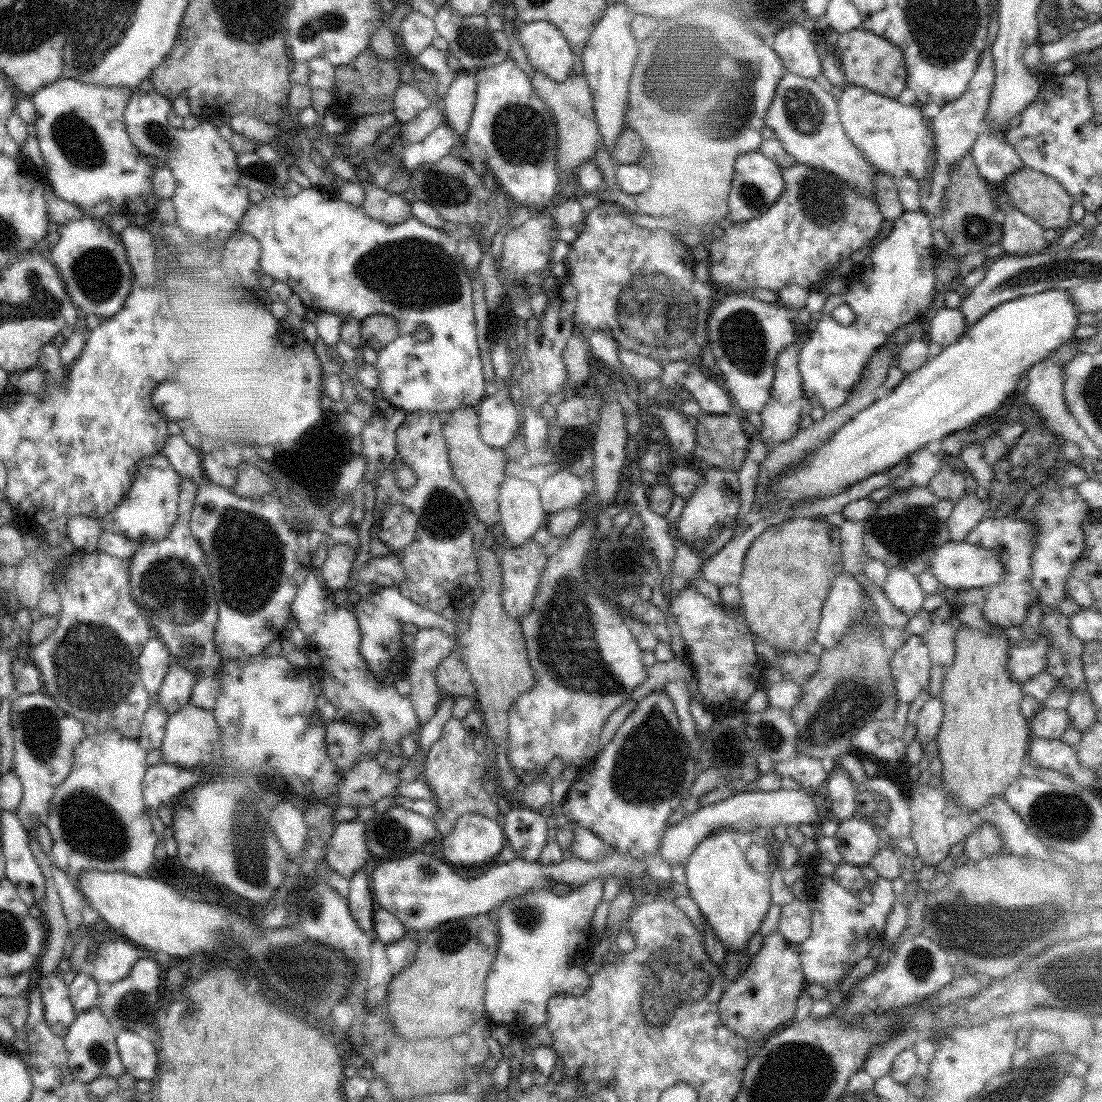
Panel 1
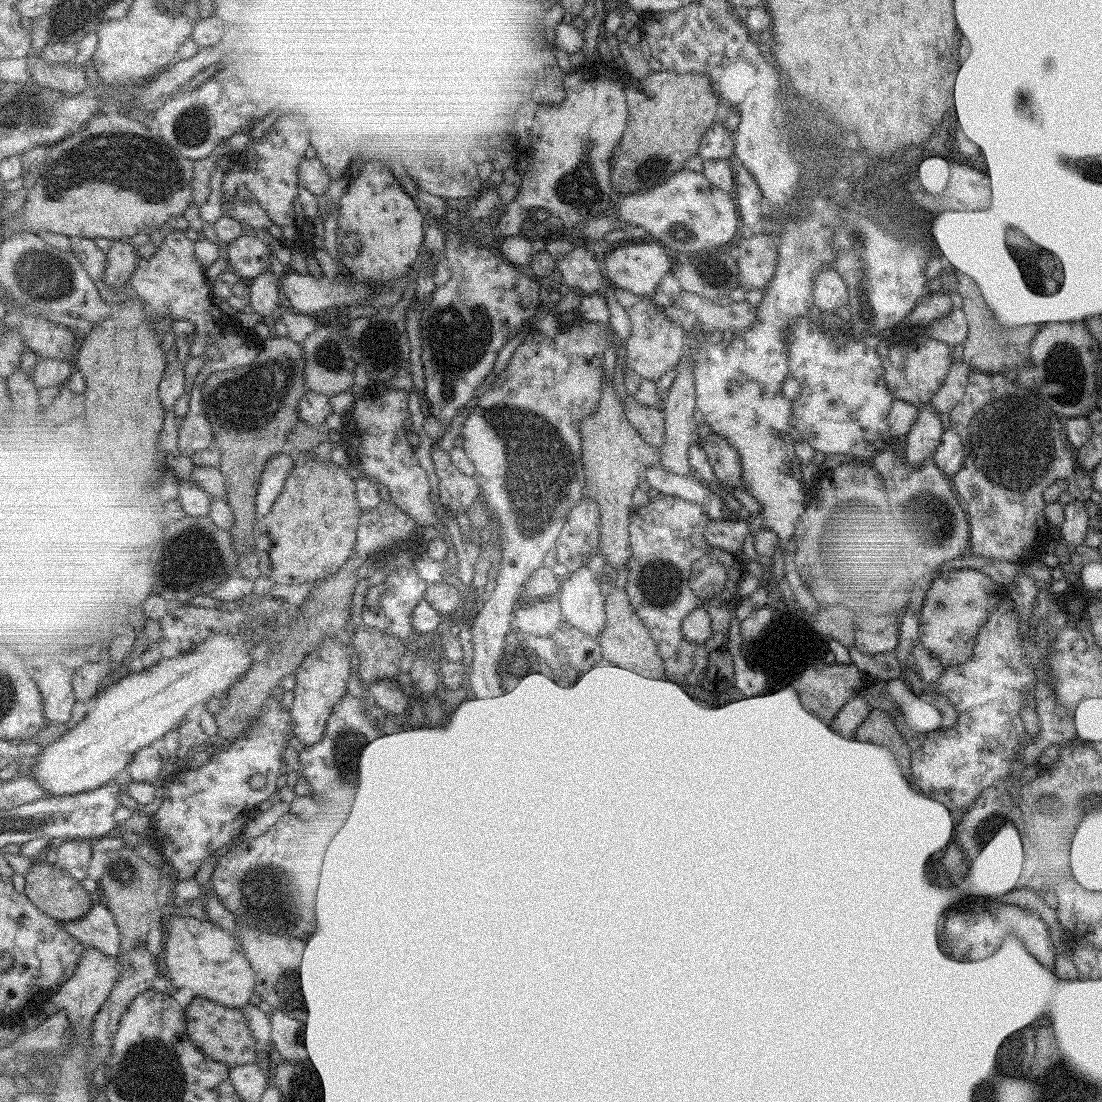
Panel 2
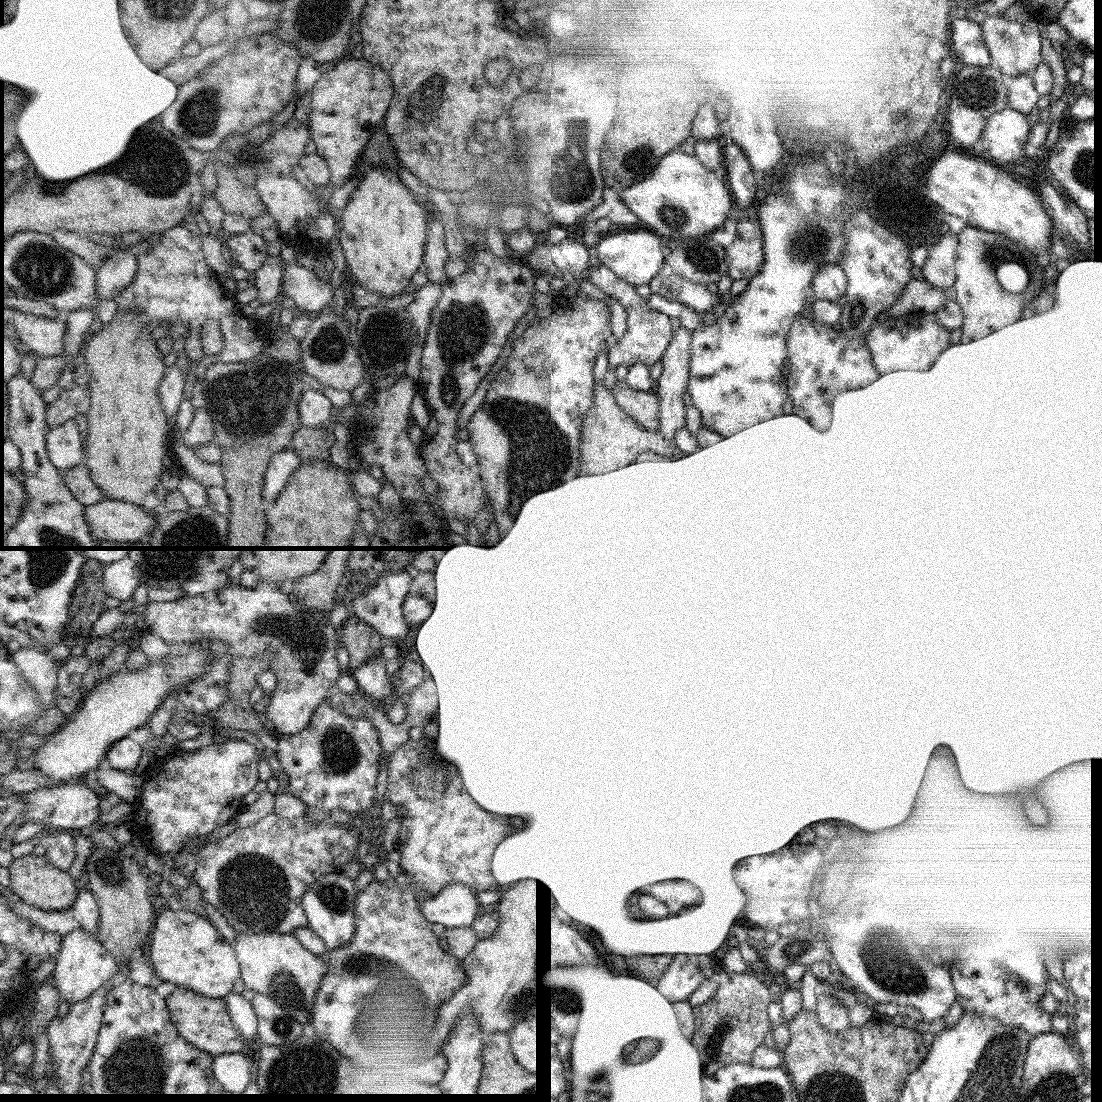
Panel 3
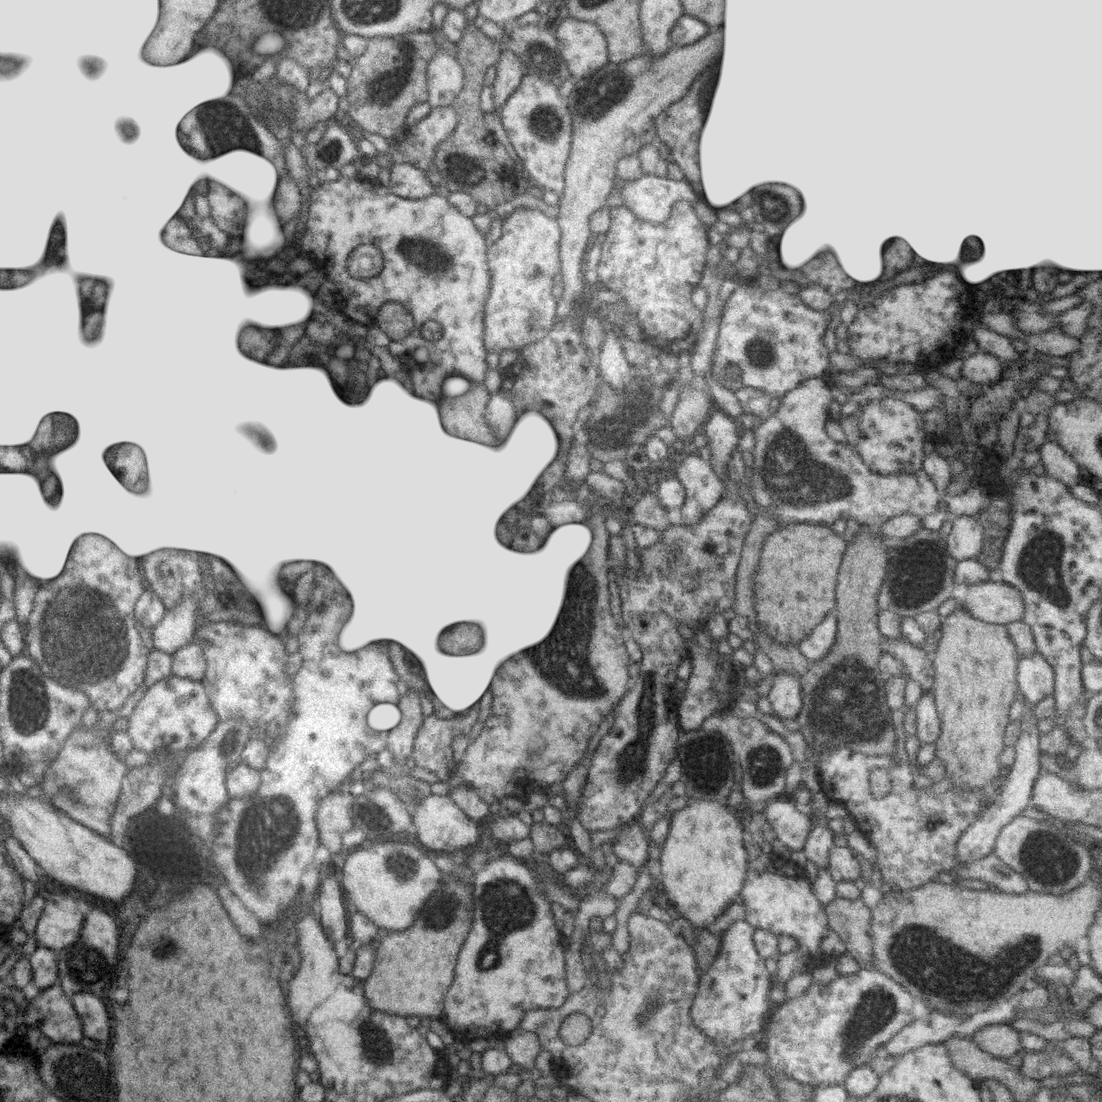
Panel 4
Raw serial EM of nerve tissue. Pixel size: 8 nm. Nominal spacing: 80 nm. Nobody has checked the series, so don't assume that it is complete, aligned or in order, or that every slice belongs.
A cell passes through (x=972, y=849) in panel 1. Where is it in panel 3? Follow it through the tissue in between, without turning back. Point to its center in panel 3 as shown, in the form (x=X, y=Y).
(x=119, y=272)

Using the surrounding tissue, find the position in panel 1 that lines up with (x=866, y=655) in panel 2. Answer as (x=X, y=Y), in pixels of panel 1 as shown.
(x=234, y=454)

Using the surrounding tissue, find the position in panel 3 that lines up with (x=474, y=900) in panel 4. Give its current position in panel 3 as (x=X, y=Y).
(x=597, y=184)

